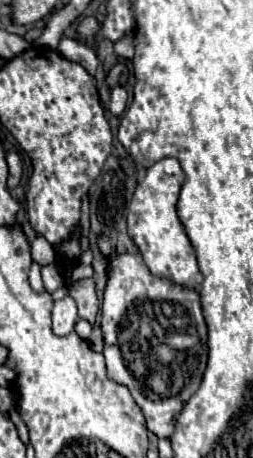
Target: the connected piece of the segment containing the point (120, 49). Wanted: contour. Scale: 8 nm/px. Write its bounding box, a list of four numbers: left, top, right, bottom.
[114,38,134,60]

